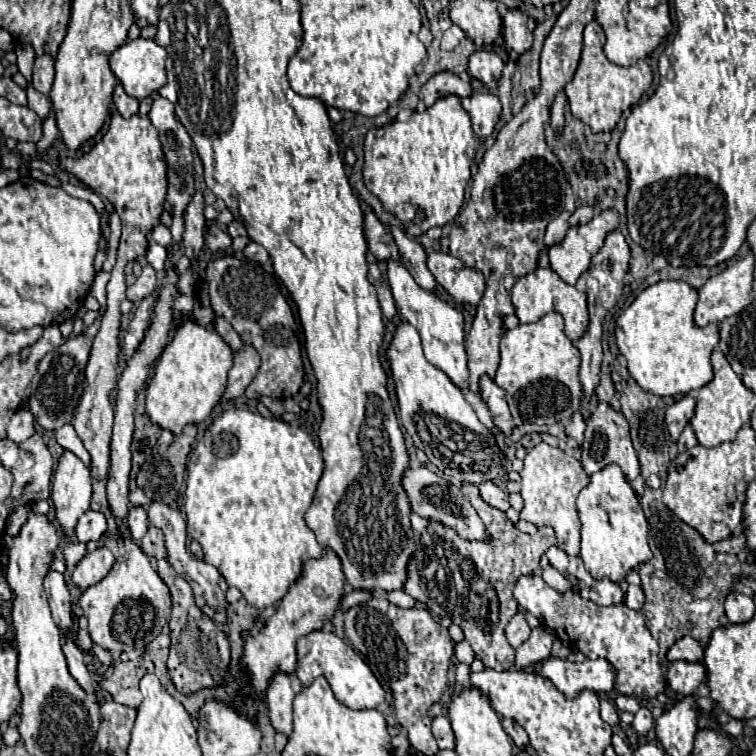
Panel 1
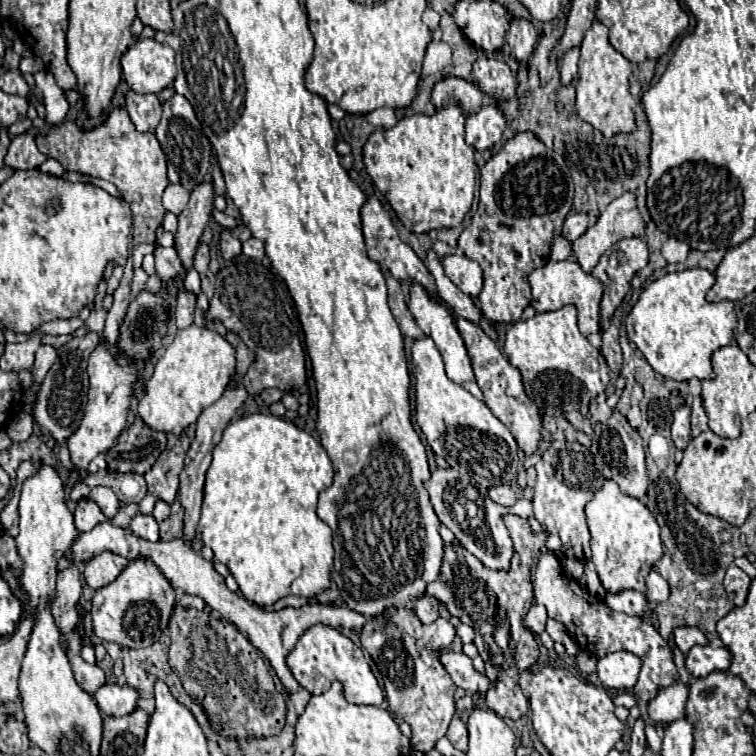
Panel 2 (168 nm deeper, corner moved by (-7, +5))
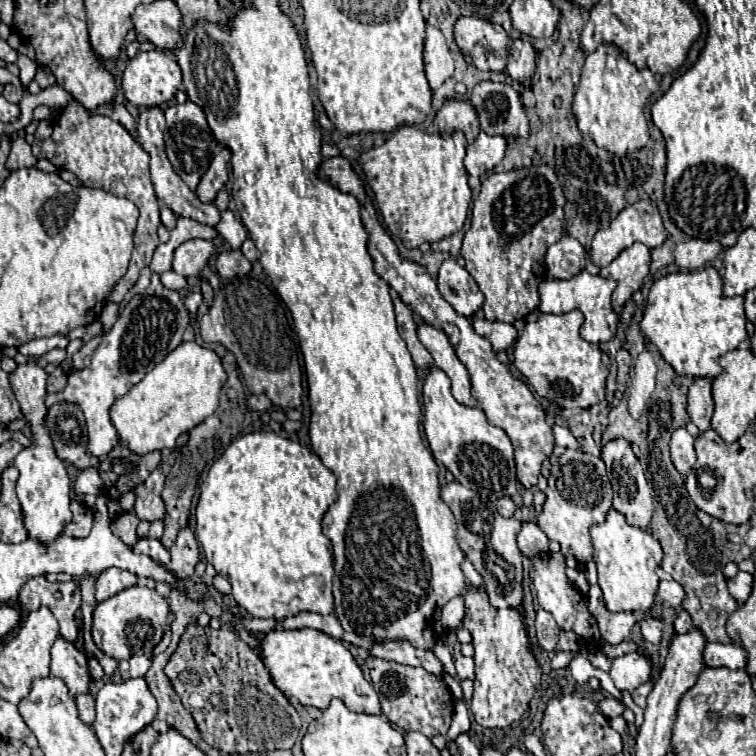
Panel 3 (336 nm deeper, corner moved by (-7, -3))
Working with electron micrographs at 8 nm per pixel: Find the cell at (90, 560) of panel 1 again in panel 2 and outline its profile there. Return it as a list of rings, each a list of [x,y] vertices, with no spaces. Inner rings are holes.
[[[102,552],[86,562],[86,566],[84,566],[86,584],[92,590],[104,588],[118,578],[118,574],[126,568],[126,564],[128,564],[128,560],[124,556],[118,556],[112,552]]]

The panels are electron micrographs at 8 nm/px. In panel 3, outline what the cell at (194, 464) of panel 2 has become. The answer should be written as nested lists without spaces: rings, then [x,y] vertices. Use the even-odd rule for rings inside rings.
[[[192,526],[182,528],[176,544],[170,548],[170,554],[172,554],[172,560],[168,568],[178,578],[194,578],[194,566],[200,560],[200,548],[198,548]]]

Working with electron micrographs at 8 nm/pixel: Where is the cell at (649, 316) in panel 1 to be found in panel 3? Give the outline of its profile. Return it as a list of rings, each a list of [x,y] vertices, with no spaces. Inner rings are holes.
[[[710,266],[696,270],[696,272],[688,272],[688,274],[682,274],[682,272],[668,274],[668,276],[656,280],[654,286],[650,288],[644,316],[640,322],[640,332],[646,342],[656,346],[656,350],[660,352],[664,362],[668,362],[674,368],[674,372],[678,372],[678,376],[712,380],[722,372],[722,368],[716,362],[718,356],[722,356],[730,350],[736,350],[740,346],[740,342],[746,340],[744,298],[742,296],[724,298],[722,296],[722,278]]]

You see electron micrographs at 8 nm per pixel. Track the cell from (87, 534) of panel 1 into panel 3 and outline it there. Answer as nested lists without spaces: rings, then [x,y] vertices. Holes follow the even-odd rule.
[[[76,500],[70,502],[70,510],[72,510],[74,518],[72,518],[72,522],[66,526],[64,534],[72,534],[72,536],[88,536],[92,524],[94,524],[94,512],[92,512],[88,506],[78,504]]]

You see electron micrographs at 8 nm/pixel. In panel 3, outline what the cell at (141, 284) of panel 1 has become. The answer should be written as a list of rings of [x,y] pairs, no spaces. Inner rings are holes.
[[[188,240],[174,250],[172,270],[184,278],[198,276],[200,270],[206,266],[208,258],[216,252],[214,242],[210,240]]]

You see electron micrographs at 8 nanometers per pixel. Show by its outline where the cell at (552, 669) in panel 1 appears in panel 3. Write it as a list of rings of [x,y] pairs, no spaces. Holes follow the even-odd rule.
[[[636,652],[626,654],[622,658],[614,658],[610,666],[610,678],[614,680],[614,686],[618,690],[628,692],[634,692],[640,684],[644,684],[650,678],[650,672],[650,660]]]

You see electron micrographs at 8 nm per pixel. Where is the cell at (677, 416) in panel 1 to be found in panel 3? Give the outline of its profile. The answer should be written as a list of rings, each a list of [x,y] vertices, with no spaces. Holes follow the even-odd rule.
[[[678,428],[672,434],[670,454],[672,454],[672,462],[676,470],[680,474],[688,474],[696,462],[696,454],[694,454],[694,438],[688,434],[686,428]]]

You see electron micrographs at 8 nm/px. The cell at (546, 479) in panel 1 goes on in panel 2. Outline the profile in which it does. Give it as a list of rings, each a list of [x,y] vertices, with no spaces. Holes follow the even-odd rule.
[[[552,442],[536,464],[538,480],[534,486],[534,516],[542,528],[562,538],[562,554],[566,558],[588,560],[590,558],[590,532],[586,526],[584,506],[592,500],[594,492],[602,488],[602,476],[594,468],[594,458],[588,448],[576,444],[568,448],[564,442]]]

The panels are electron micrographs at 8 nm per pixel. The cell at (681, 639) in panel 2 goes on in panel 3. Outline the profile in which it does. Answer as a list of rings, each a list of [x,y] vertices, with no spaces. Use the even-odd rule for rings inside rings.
[[[682,610],[678,616],[676,616],[676,620],[674,620],[674,628],[676,628],[676,632],[678,634],[686,634],[686,632],[690,632],[694,626],[692,626],[692,620],[690,620],[690,616]]]

